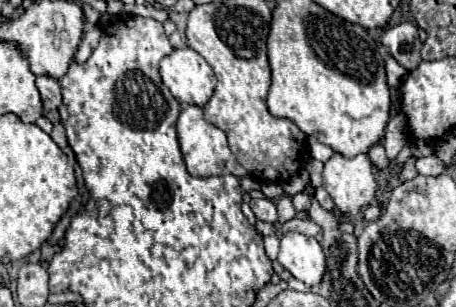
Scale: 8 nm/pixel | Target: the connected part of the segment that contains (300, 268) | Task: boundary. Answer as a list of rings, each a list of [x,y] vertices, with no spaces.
[[[290,231],[280,239],[278,263],[308,287],[318,287],[326,271],[320,243],[314,237],[306,237],[296,231]]]

